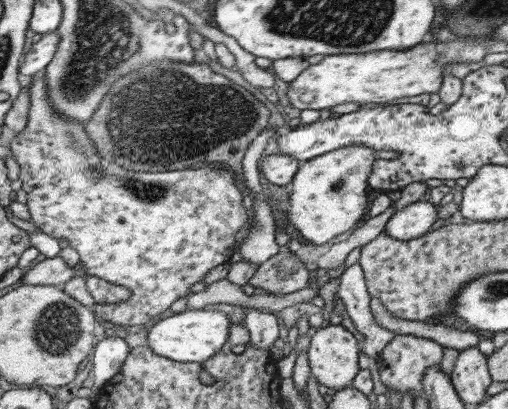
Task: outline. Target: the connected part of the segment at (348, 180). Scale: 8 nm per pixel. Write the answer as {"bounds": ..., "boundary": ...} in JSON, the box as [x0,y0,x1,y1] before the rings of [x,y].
{"bounds":[285,144,397,246],"boundary":[[[349,144],[300,163],[291,180],[289,209],[285,211],[290,226],[311,244],[331,242],[338,246],[347,230],[366,214],[365,191],[372,161],[394,159],[397,155],[395,151],[375,151],[361,144]]]}

